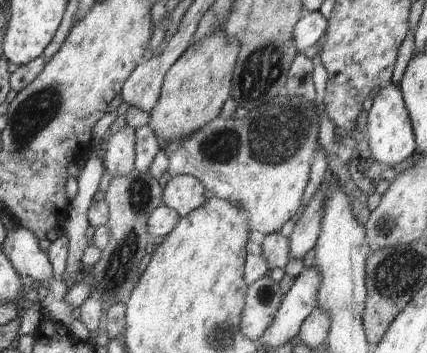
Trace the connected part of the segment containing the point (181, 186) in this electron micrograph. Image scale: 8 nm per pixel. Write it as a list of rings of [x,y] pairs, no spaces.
[[[180,174],[171,177],[163,188],[163,204],[184,217],[204,205],[207,195],[208,191],[200,180]]]

